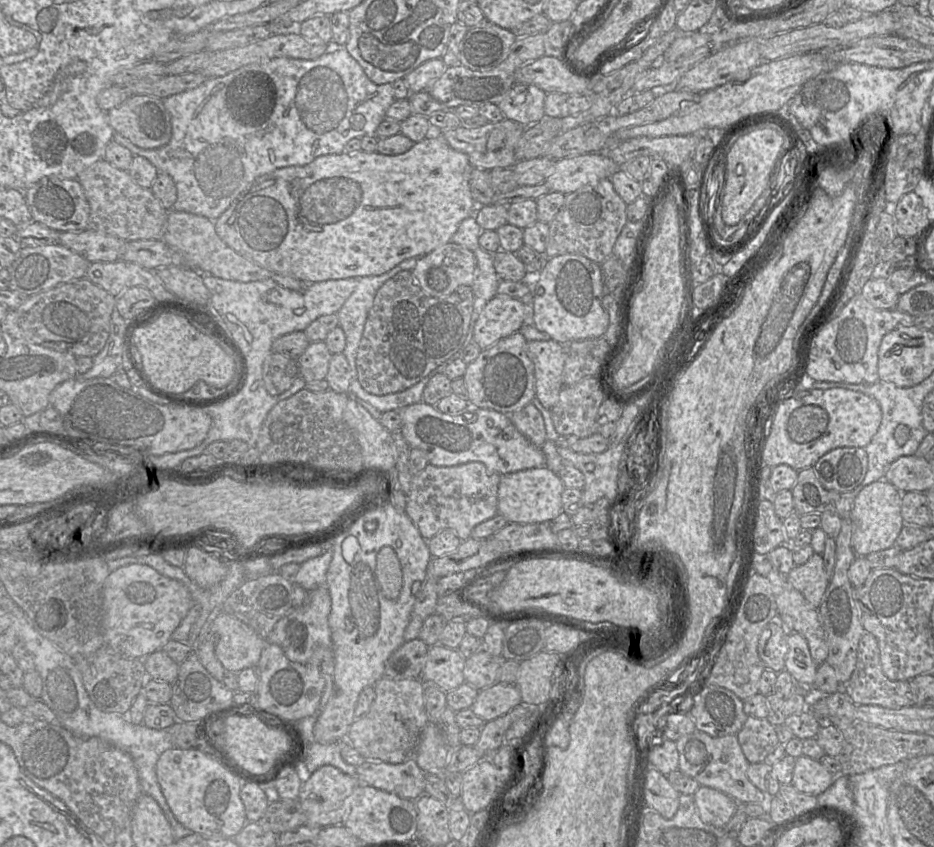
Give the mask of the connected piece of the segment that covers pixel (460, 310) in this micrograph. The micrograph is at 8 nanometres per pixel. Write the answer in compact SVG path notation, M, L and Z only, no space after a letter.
M409 270L388 279L376 293L357 350L356 369L363 389L386 395L417 384L463 344L473 305L471 286L459 286L446 297L433 297L422 290Z

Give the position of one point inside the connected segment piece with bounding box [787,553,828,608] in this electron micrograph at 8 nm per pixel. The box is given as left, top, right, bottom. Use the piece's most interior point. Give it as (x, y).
(810, 579)

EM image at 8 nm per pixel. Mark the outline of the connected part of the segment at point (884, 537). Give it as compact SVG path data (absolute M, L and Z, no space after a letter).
M885 479L865 486L856 496L850 511L852 523L851 545L857 556L867 555L892 547L904 522L901 516L902 492Z

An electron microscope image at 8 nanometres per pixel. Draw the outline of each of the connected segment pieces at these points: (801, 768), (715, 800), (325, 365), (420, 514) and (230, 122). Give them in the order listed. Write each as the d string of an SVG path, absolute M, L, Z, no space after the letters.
M805 755L796 758L791 784L798 791L818 796L832 785L834 779L820 761Z
M700 785L693 797L701 820L715 827L723 828L740 805L729 795L707 786Z
M325 341L309 344L298 358L299 375L306 383L324 380L327 376L332 354Z
M482 462L456 466L428 464L412 477L406 514L428 541L444 529L452 529L464 541L480 523L498 514L498 485L501 475L490 472Z
M334 42L329 43L329 50L315 60L278 57L251 63L224 76L208 78L194 89L161 99L169 113L172 126L172 136L168 144L156 149L143 149L134 145L120 133L114 133L113 141L127 148L134 156L146 158L157 168L158 173L168 174L173 179L177 189L177 199L172 210L203 216L213 221L219 218L232 201L256 178L276 169L288 166L304 166L323 155L341 154L344 151L344 146L353 138L362 139L364 136L376 136L376 129L386 118L388 108L396 100L391 83L377 85L372 82L346 48Z

